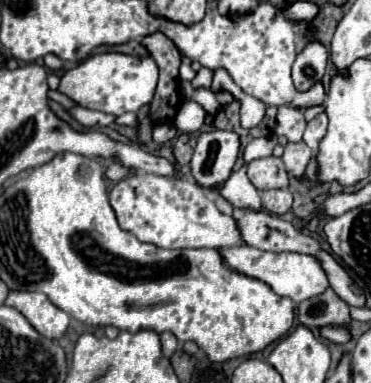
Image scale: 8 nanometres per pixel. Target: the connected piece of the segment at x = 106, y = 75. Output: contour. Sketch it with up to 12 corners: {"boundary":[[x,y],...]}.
{"boundary":[[93,54],[59,92],[113,116],[149,106],[149,56]]}

